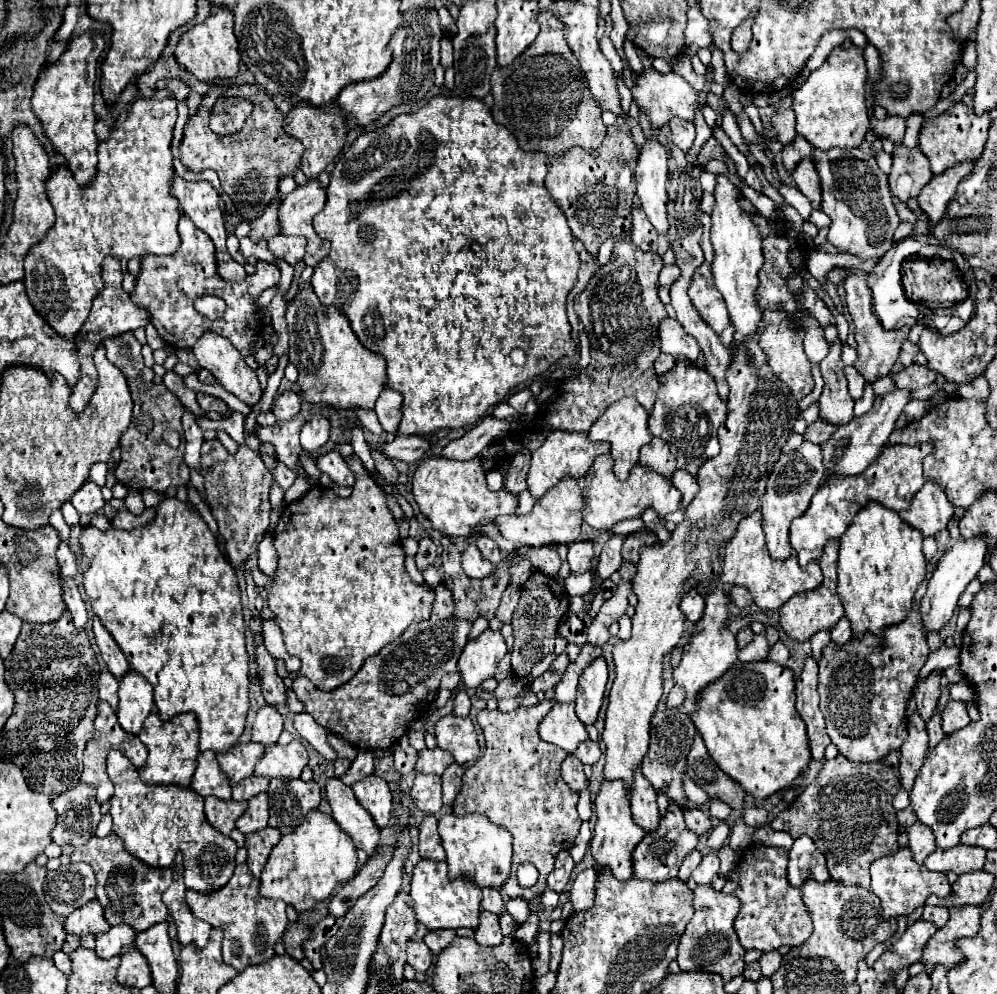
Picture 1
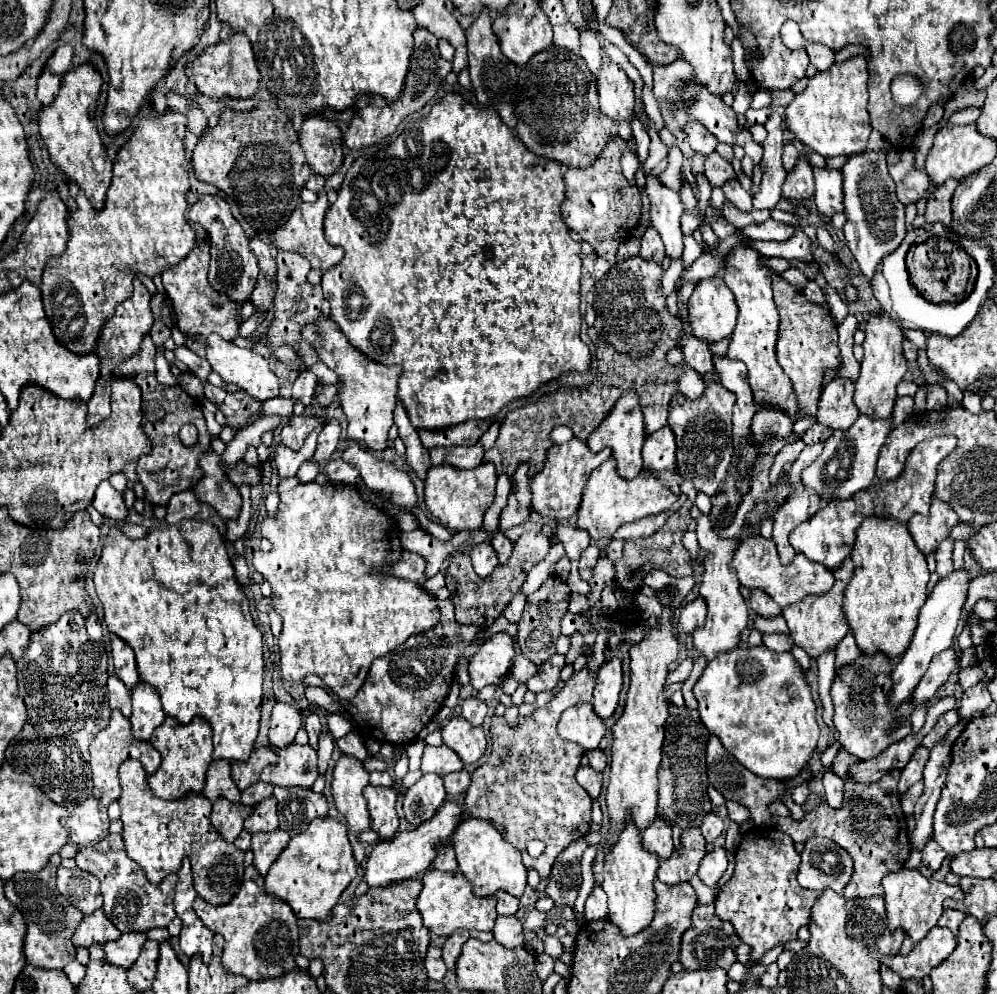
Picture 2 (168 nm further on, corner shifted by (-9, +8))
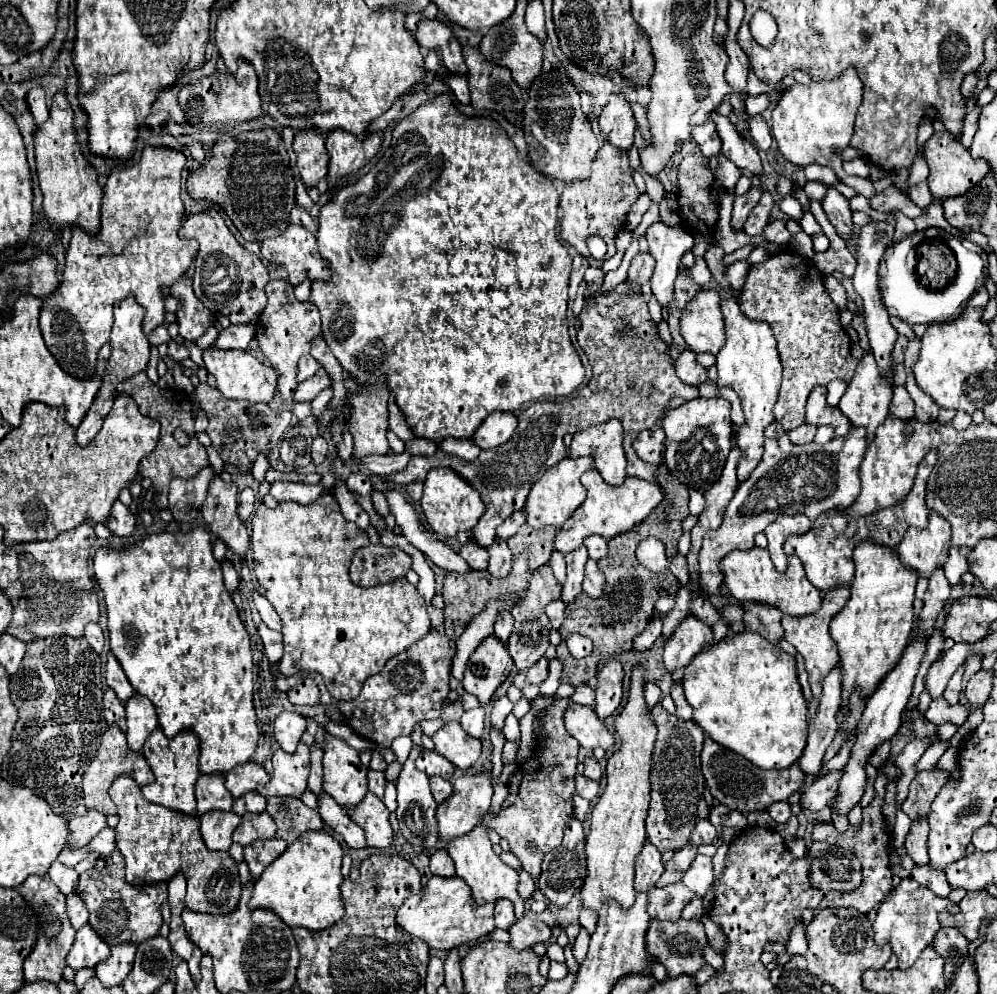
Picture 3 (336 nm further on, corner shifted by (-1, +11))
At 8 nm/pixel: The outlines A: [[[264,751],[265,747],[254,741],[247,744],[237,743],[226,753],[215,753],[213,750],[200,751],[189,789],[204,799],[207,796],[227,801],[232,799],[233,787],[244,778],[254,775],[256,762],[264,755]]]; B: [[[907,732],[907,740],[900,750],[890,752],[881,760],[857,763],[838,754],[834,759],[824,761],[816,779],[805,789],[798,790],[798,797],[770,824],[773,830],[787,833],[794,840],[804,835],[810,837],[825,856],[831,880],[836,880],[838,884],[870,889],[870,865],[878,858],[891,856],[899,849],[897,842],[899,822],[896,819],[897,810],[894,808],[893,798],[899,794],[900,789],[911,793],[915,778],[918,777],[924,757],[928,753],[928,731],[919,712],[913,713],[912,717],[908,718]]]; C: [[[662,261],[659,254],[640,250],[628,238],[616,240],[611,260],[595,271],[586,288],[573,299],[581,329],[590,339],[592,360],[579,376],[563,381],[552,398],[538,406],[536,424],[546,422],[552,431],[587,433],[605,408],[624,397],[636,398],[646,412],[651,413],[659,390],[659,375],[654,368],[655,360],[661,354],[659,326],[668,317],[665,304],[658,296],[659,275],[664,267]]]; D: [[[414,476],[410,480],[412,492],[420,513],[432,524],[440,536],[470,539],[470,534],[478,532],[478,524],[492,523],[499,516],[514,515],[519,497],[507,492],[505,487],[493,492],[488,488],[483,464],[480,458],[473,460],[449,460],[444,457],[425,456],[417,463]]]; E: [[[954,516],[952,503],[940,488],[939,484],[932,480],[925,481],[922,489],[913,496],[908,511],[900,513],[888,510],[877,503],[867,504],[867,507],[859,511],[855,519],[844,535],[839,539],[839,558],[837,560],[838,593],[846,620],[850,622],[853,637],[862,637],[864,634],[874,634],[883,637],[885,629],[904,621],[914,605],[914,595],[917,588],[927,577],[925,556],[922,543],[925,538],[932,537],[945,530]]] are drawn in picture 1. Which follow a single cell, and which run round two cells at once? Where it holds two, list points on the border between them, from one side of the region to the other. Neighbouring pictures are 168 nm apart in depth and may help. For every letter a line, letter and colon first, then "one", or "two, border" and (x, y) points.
A: two, border (217, 753), (217, 763), (232, 787)
B: two, border (900, 750), (898, 779), (901, 788)
C: one
D: one
E: two, border (899, 513), (899, 517), (924, 538)

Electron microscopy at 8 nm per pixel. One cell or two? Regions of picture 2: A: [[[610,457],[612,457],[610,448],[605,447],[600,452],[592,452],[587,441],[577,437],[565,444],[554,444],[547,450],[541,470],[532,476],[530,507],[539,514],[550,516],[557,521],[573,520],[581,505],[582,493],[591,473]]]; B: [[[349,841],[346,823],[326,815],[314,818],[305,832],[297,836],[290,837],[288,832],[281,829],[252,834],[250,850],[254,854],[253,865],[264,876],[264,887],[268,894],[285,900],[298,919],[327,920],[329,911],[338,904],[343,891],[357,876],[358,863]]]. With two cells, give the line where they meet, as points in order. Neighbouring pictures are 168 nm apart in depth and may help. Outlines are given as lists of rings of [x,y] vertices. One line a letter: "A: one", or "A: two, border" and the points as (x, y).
A: one
B: two, border (290, 837), (286, 845), (270, 864), (264, 876)

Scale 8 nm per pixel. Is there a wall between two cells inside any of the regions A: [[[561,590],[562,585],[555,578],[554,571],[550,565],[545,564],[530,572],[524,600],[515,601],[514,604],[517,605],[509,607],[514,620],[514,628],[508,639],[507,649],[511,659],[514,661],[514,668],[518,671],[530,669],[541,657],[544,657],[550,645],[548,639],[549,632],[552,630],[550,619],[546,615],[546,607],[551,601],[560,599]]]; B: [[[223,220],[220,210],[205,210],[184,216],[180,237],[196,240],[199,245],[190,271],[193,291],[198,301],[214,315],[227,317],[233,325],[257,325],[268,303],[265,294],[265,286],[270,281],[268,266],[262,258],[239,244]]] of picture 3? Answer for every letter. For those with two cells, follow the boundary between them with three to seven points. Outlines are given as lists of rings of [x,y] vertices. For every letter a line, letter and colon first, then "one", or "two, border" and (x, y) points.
A: one
B: one

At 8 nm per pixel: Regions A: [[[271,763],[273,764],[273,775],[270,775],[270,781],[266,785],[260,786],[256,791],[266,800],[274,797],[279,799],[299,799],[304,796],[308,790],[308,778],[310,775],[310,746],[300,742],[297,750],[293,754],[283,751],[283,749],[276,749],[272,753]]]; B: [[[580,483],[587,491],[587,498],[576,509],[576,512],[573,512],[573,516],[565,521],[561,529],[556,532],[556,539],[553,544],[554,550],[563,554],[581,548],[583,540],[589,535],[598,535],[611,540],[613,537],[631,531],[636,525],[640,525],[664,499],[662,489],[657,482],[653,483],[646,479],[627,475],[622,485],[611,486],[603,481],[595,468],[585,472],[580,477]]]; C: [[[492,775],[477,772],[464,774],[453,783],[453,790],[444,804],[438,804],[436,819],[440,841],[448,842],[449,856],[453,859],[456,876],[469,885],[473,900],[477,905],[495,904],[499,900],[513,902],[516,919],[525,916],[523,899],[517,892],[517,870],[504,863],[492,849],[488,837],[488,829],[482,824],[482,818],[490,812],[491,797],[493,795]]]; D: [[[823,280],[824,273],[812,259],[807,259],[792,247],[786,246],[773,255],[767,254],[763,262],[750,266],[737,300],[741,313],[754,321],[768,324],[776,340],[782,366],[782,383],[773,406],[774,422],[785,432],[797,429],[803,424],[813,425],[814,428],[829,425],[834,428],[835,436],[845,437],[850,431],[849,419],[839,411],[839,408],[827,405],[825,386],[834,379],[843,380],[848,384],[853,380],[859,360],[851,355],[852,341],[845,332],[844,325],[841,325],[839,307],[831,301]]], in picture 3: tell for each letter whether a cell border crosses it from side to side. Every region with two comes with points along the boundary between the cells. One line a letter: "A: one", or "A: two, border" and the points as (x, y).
A: one
B: one
C: two, border (481, 824), (473, 826), (464, 834), (454, 836), (448, 842)
D: two, border (824, 386), (816, 385), (808, 394), (804, 405), (805, 423)

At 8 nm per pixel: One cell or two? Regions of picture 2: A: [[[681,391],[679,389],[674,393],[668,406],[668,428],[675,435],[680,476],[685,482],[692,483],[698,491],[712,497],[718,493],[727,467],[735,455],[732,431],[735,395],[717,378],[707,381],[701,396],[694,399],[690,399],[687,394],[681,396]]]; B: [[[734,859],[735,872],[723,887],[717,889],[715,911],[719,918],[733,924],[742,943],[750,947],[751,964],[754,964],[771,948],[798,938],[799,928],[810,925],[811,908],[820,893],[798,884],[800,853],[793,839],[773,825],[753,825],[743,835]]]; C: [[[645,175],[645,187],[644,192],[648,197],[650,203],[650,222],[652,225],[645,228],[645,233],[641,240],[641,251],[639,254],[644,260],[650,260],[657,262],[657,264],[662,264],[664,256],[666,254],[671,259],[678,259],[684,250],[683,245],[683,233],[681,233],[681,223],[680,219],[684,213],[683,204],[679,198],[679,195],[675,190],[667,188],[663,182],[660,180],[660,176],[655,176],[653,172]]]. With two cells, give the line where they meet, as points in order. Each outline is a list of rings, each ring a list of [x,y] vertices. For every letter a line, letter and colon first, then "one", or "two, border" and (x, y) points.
A: one
B: one
C: two, border (652, 224), (660, 236), (666, 253)

